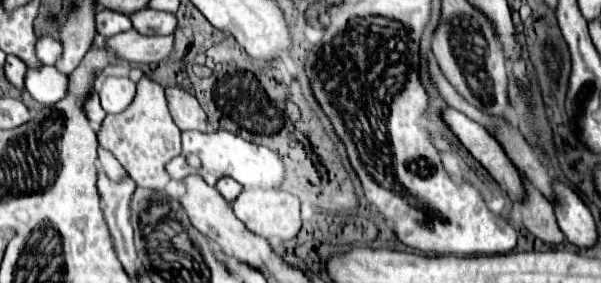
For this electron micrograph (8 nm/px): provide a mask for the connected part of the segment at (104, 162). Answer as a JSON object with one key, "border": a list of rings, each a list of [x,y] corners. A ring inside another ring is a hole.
{"border":[[[98,146],[98,166],[110,176],[110,178],[120,178],[126,174],[126,170],[120,166],[120,162],[114,158],[112,152],[108,152],[106,148]]]}

